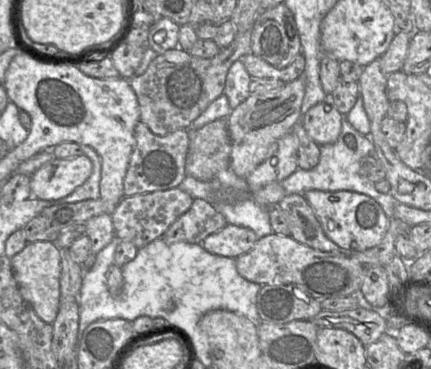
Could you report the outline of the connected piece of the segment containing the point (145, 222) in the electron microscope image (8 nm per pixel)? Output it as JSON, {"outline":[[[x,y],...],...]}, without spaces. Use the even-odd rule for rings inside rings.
{"outline":[[[177,187],[130,197],[124,196],[111,214],[115,236],[120,241],[127,241],[137,248],[142,248],[162,238],[169,226],[191,207],[192,202],[193,198]]]}

